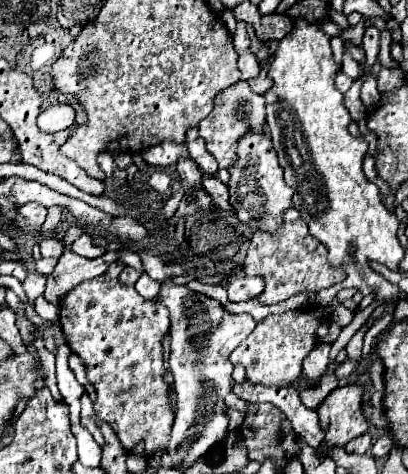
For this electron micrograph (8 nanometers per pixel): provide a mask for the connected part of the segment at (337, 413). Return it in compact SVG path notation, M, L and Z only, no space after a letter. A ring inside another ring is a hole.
M344 385L330 391L318 405L316 413L324 433L324 441L316 447L320 457L330 455L332 449L344 447L348 441L368 431L368 421L360 411L364 389L360 385Z

